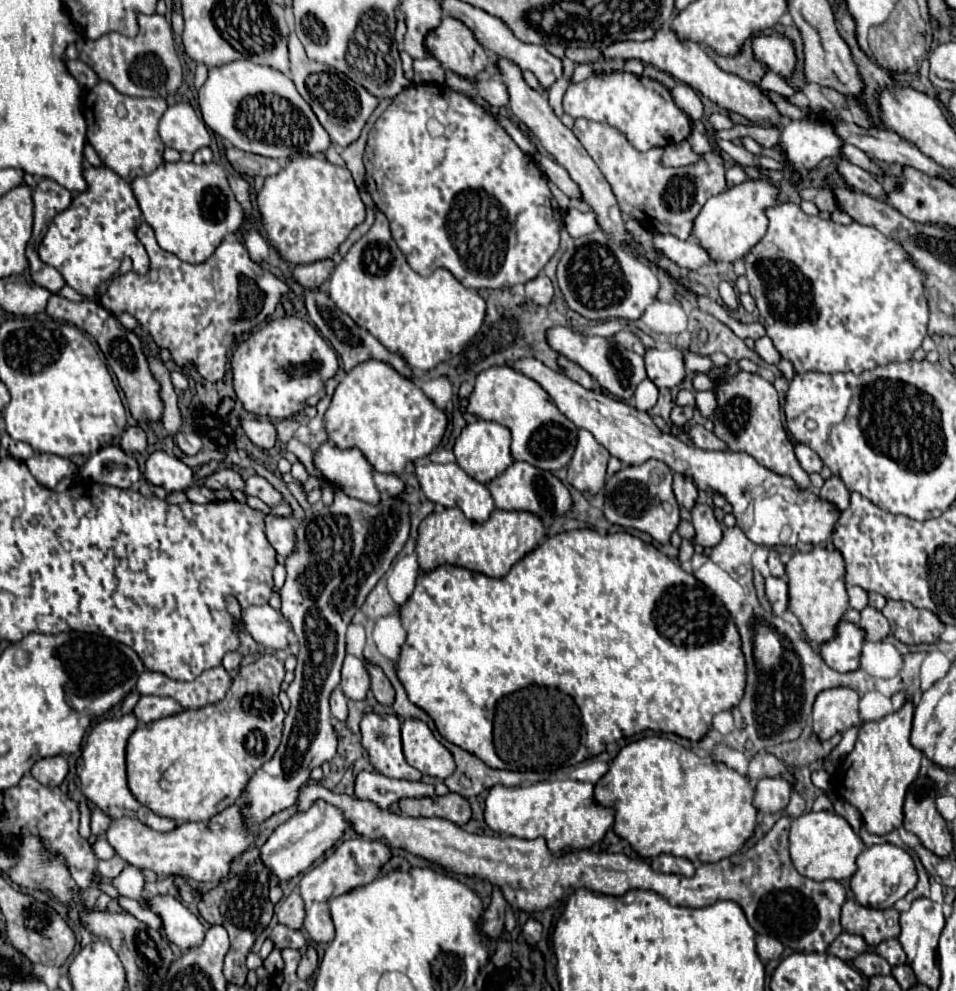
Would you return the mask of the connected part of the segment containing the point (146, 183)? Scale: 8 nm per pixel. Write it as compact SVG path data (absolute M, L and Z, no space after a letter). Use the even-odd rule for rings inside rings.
M182 160L162 162L152 174L132 180L130 188L144 220L156 234L158 246L178 256L182 262L206 262L220 242L228 234L234 234L244 222L244 210L228 186L226 168L216 162L200 166Z

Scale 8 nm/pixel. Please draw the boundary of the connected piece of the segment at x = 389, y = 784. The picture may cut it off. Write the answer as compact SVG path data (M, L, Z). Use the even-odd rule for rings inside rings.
M360 772L354 780L354 796L366 798L380 808L390 808L390 804L398 802L400 798L422 798L434 796L434 786L410 780L396 780L384 776L380 772Z

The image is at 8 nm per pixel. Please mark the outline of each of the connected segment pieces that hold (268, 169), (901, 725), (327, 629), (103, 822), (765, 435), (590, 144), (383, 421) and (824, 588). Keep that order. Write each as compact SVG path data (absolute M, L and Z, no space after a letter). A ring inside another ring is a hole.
M226 146L226 160L234 168L234 172L240 172L242 176L256 176L256 174L270 176L270 174L276 174L280 170L280 164L276 160L240 152L234 146Z
M906 702L898 712L884 716L878 722L862 722L854 750L842 762L836 774L836 790L842 800L852 804L870 834L884 836L902 826L904 796L920 770L922 752L910 744L912 702Z
M336 490L334 502L330 506L324 506L322 502L318 502L314 506L314 512L308 514L296 528L298 544L296 544L296 550L292 552L292 556L286 558L288 578L280 590L280 596L282 596L282 614L290 620L290 624L294 628L294 634L300 642L300 654L298 654L298 664L294 670L294 680L290 682L290 688L286 690L286 694L290 698L290 710L286 712L286 718L284 718L282 742L280 742L276 754L272 756L272 760L266 762L250 778L250 782L246 786L246 804L242 808L242 812L246 816L246 824L260 824L266 818L270 818L272 814L294 806L298 790L310 780L312 768L316 768L324 762L330 762L334 758L336 734L330 724L328 698L330 698L330 692L336 690L340 684L340 668L342 668L342 662L346 656L346 640L344 640L346 626L352 620L352 616L356 614L356 610L364 604L366 596L376 586L376 582L390 568L392 560L396 558L396 554L402 550L404 542L408 540L408 534L410 534L410 512L408 512L406 502L402 502L398 498L390 498L390 500L384 500L380 504L372 506L362 500L350 498L342 490ZM358 510L362 510L366 514L366 520L358 520L358 516L356 516Z
M94 810L92 812L92 834L94 836L104 836L106 834L106 830L108 830L108 826L110 826L110 818L102 812L102 810Z
M740 370L732 380L716 386L714 392L718 398L718 406L712 416L714 434L722 442L726 442L728 450L750 454L760 466L766 466L768 470L780 476L790 476L800 490L808 490L810 478L794 456L794 444L782 423L781 405L778 402L776 388L760 374Z
M578 118L574 120L572 132L608 180L612 194L618 200L620 212L636 218L650 232L658 230L662 234L672 234L680 240L686 240L692 232L692 222L706 200L726 190L722 158L716 154L704 154L702 160L686 168L668 168L660 166L662 148L638 152L622 134L616 134L616 130L608 124Z
M378 360L362 362L350 370L336 386L324 414L328 440L342 450L358 448L378 472L396 476L404 472L408 462L428 456L440 444L446 424L446 414L414 382Z
M818 548L796 552L786 564L788 576L788 610L798 618L806 634L806 642L824 644L836 636L836 626L848 608L844 586L844 562L836 548Z

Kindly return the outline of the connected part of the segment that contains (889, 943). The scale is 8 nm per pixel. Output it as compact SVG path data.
M896 938L880 942L876 946L876 954L882 956L882 958L886 958L890 966L898 966L898 964L906 962L906 954L904 954L904 950L902 950L902 946L900 946L900 942Z

